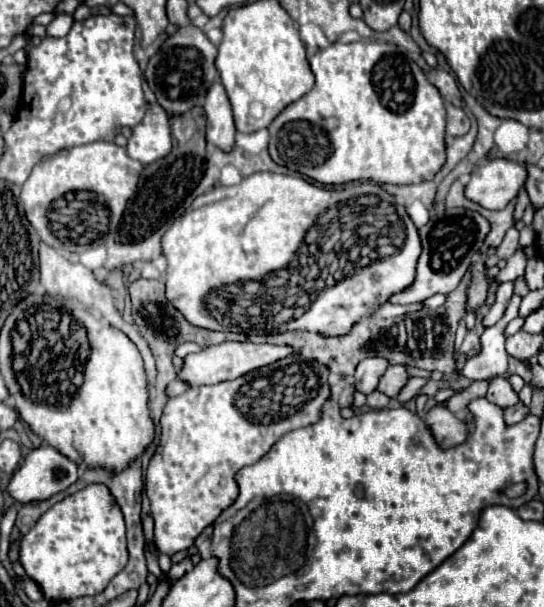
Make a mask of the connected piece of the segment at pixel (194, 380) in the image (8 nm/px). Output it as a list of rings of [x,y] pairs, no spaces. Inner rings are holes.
[[[220,343],[220,345],[212,345],[202,349],[200,353],[192,353],[184,357],[184,363],[178,367],[178,379],[186,381],[190,387],[200,387],[200,385],[214,385],[214,383],[222,383],[222,381],[230,381],[230,379],[238,379],[242,375],[246,375],[248,371],[254,371],[258,367],[270,365],[278,359],[284,359],[292,355],[290,347],[278,347],[278,345],[256,345],[256,343]]]

